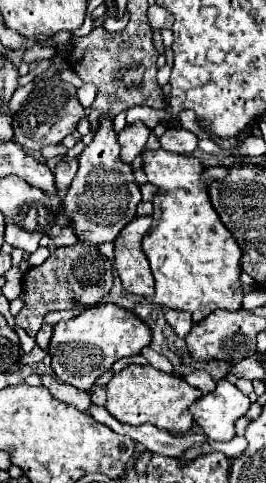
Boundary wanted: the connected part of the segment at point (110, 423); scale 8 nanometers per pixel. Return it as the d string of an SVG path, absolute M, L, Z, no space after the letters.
M90 405L90 409L86 413L92 415L92 419L96 419L96 423L106 425L120 435L128 435L136 443L144 445L148 451L158 453L158 455L166 455L166 457L178 457L178 453L182 455L184 449L188 449L192 443L204 443L206 441L206 435L174 437L168 431L160 431L160 429L152 427L150 423L144 423L144 425L138 425L138 427L124 425L124 423L116 421L112 415L108 415L108 411L104 407L98 407L98 405Z

